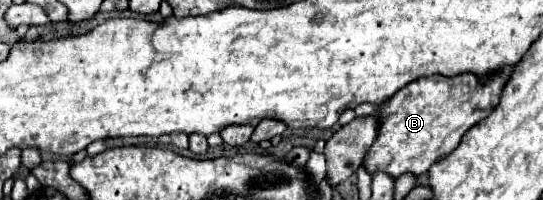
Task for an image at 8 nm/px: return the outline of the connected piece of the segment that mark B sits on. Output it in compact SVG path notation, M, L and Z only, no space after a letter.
M504 67L502 73L494 75L488 83L480 83L476 75L466 73L456 77L422 77L406 85L406 89L400 89L386 105L378 107L378 135L362 167L370 175L384 171L390 177L426 173L438 159L450 155L462 135L498 105L500 91L512 69L514 67Z

